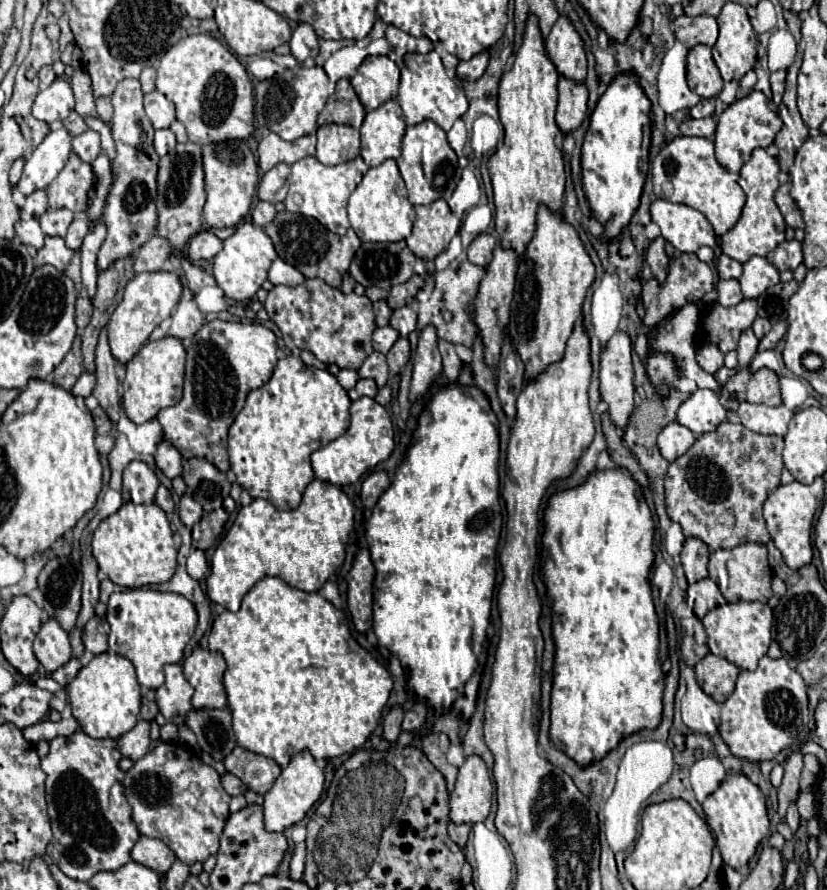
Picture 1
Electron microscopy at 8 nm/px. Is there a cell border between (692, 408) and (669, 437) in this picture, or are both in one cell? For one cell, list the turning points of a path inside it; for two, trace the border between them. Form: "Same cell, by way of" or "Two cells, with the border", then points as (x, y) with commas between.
Two cells, with the border (674, 422), (677, 422), (679, 425), (684, 425), (685, 427), (688, 427), (693, 432), (693, 435), (696, 438)

